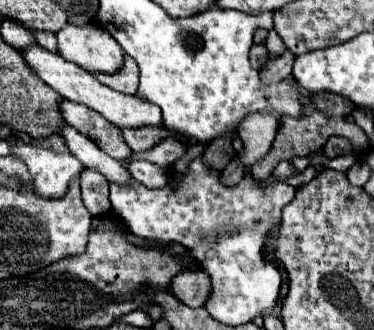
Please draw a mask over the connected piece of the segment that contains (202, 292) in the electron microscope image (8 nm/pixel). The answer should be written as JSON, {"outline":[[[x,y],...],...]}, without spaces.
{"outline":[[[201,269],[181,271],[171,283],[171,293],[189,307],[203,307],[211,295],[211,279]]]}

